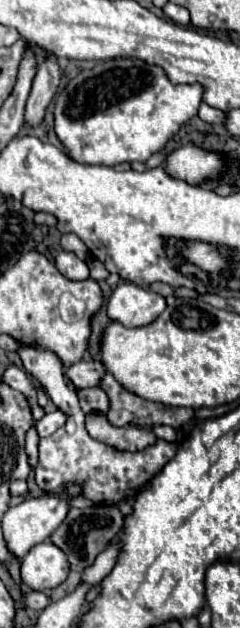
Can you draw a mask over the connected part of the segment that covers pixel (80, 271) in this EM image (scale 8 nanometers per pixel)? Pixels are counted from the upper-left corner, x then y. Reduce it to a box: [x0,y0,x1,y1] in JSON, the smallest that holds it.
[55,251,89,281]

